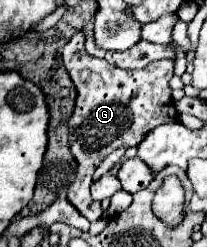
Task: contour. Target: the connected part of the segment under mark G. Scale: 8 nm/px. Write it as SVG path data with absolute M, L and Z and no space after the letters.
M75 32L63 48L63 64L77 88L77 104L69 120L69 142L79 168L75 182L69 186L67 200L93 222L103 214L101 203L89 194L89 186L93 184L91 176L101 160L117 148L137 146L155 126L179 120L169 88L169 80L173 78L173 60L157 60L141 70L121 70L103 58L91 56L85 50L85 34Z

